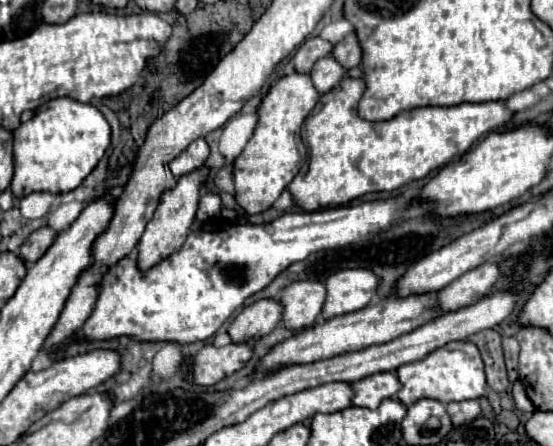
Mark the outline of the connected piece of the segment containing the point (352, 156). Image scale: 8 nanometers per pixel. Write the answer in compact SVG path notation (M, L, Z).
M343 77L337 87L323 93L315 111L305 121L305 135L309 145L309 169L303 177L295 177L287 191L293 195L293 201L303 211L319 211L329 207L341 207L351 203L353 199L363 197L365 193L377 191L395 191L401 185L407 185L415 179L427 177L431 171L441 169L449 161L461 157L469 151L469 147L483 135L495 131L497 127L505 125L513 113L503 105L503 101L489 101L489 103L461 103L455 107L417 107L399 113L391 121L371 123L357 117L357 101L365 91L363 79Z

